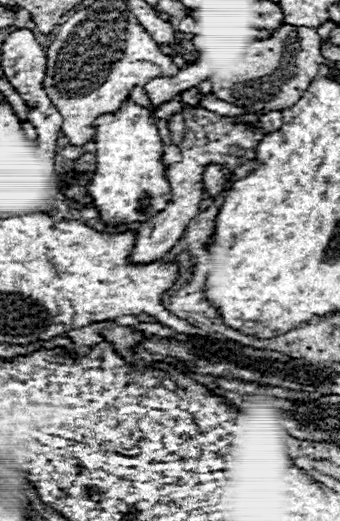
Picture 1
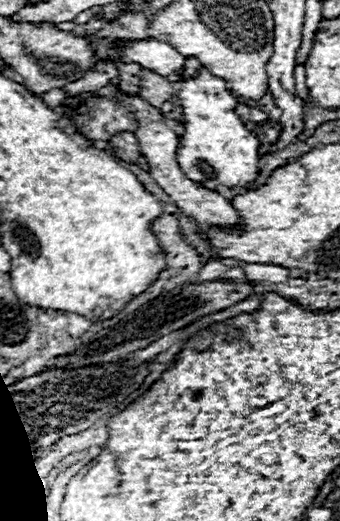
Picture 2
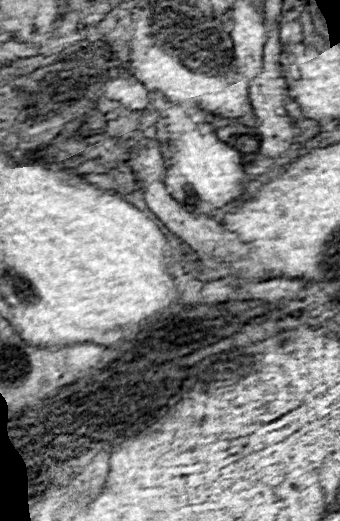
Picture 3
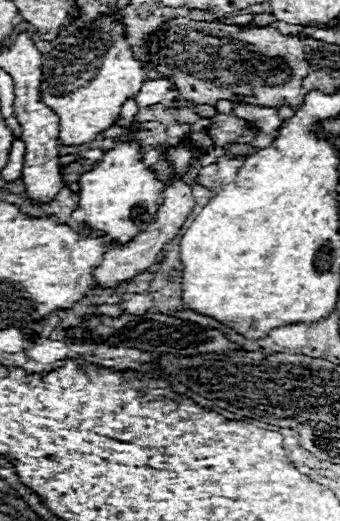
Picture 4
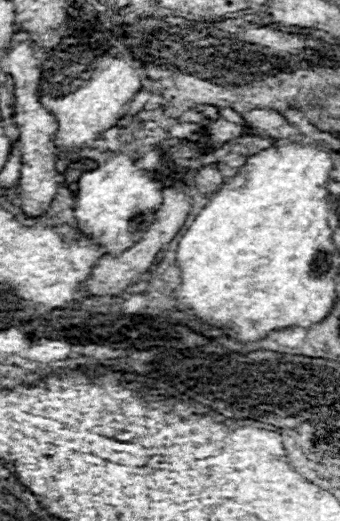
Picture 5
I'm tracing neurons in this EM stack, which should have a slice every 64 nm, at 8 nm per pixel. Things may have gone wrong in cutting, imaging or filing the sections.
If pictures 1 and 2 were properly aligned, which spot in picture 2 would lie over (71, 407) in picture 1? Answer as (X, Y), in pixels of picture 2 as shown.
(307, 349)

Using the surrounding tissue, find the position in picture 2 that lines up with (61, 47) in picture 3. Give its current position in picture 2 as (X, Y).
(102, 6)

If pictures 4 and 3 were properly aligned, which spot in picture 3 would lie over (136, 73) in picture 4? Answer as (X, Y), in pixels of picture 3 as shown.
(148, 75)

